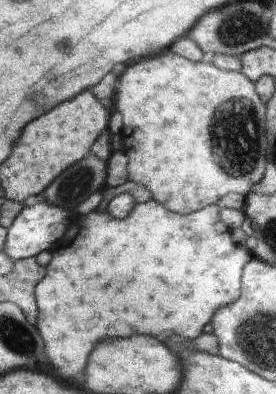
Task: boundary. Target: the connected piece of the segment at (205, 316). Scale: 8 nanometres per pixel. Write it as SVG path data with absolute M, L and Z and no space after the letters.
M152 200L146 204L136 203L135 208L136 210L132 209L132 214L124 220L114 220L106 211L99 213L95 210L82 215L78 220L78 234L68 246L51 253L50 262L46 266L48 278L43 278L35 286L35 298L38 300L38 322L35 323L36 326L40 326L40 334L44 334L44 342L48 340L48 360L64 378L74 378L87 368L88 354L92 352L94 342L104 336L150 334L164 340L166 334L168 336L180 334L184 338L196 338L200 336L202 328L210 322L212 314L218 308L238 301L241 288L240 274L250 260L250 254L242 248L242 245L238 246L232 242L230 228L219 217L218 204L207 206L204 210L198 210L196 214L186 214L186 216L174 214Z

